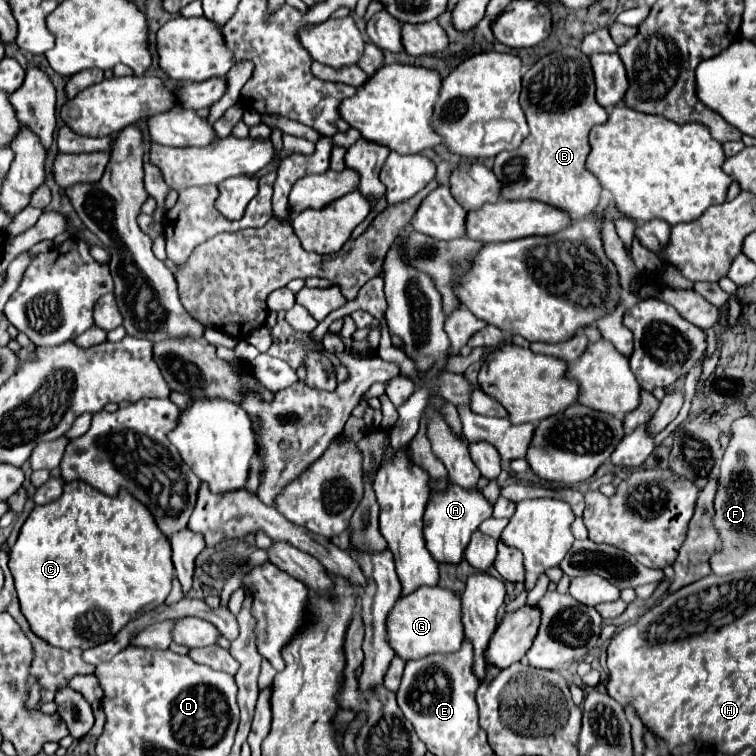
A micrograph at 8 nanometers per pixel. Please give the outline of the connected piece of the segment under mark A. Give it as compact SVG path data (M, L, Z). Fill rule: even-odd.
M447 484L443 492L431 490L429 502L425 508L425 540L427 550L437 562L459 564L463 552L471 540L471 534L479 528L483 520L487 520L493 512L491 502L481 494L479 488L459 488L457 484Z

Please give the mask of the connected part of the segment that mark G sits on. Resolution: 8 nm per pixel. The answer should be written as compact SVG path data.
M421 586L401 596L387 616L387 642L403 660L423 658L433 652L455 652L463 642L461 600L455 592L439 586Z

